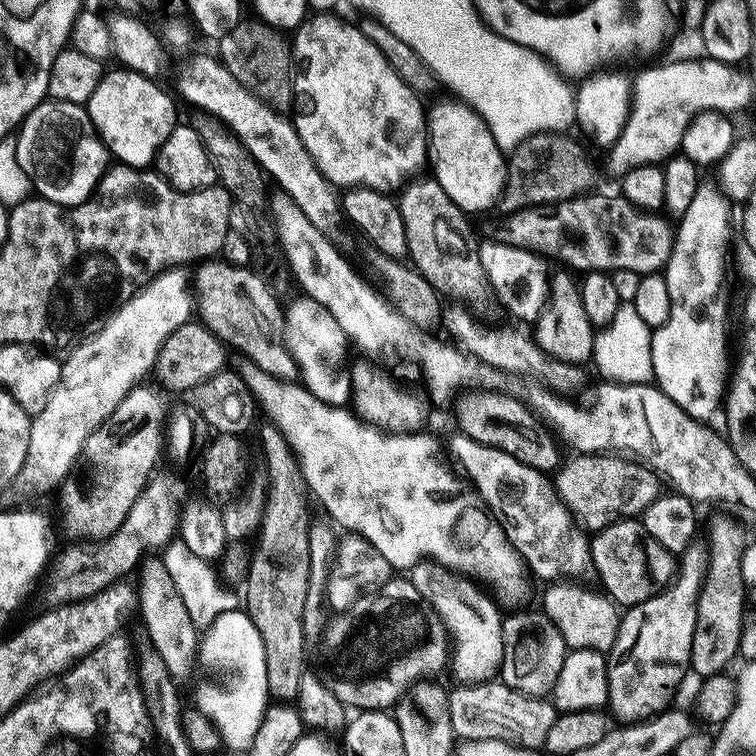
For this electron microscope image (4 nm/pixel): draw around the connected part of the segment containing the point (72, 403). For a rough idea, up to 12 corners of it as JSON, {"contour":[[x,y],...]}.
{"contour":[[168,269],[63,357],[14,493],[59,489],[194,312]]}

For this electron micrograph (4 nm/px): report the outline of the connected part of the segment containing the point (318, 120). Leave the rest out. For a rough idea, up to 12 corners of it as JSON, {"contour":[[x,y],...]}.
{"contour":[[355,23],[294,32],[295,117],[340,190],[403,189],[426,108]]}

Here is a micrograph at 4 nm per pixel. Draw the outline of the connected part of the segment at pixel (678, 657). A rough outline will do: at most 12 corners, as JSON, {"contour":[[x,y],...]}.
{"contour":[[673,581],[623,613],[611,715],[669,707],[690,672],[694,588]]}

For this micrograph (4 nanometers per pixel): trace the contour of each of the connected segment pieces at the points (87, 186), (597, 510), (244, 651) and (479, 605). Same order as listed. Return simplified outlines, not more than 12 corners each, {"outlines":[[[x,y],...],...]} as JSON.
{"outlines":[[[45,98],[14,136],[41,198],[84,204],[110,166],[85,105]],[[618,452],[574,456],[554,483],[583,527],[643,515],[661,477]],[[244,610],[199,637],[194,707],[247,753],[264,717],[266,652]],[[436,561],[410,570],[452,645],[463,684],[491,681],[503,615],[475,583]]]}

